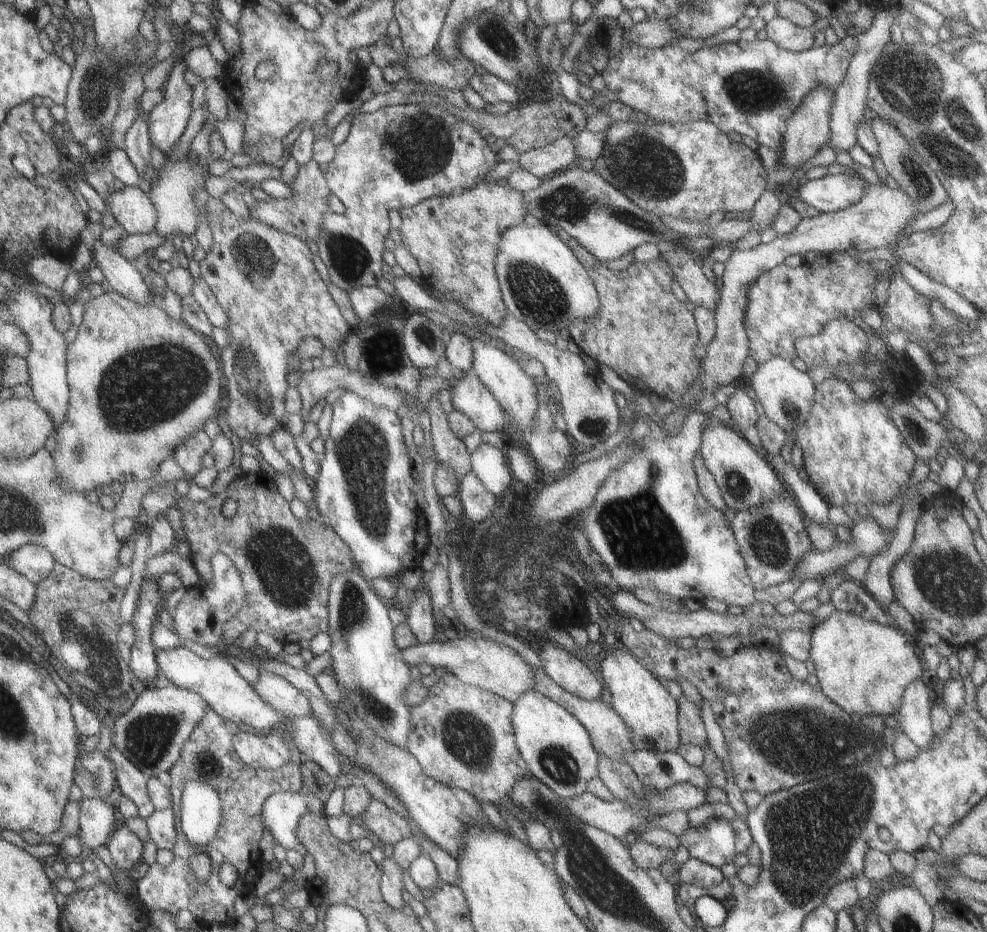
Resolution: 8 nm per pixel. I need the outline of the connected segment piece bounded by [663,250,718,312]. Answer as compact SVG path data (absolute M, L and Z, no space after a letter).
M670 250L663 258L671 266L674 280L679 284L687 296L687 300L695 306L705 306L711 312L717 306L718 291L711 277L705 276L701 271L699 262L691 260L684 252L676 253Z

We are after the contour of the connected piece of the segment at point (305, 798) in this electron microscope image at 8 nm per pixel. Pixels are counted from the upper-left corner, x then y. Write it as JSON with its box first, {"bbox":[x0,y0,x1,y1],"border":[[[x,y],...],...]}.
{"bbox":[261,787,323,856],"border":[[[303,787],[297,792],[277,791],[261,806],[261,825],[269,830],[273,841],[283,849],[292,849],[304,856],[307,850],[295,836],[297,822],[303,814],[322,814],[322,811],[323,802]]]}

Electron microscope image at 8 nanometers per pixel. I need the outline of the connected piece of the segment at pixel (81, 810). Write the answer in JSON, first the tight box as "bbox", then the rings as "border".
{"bbox":[78,799,115,849],"border":[[[82,799],[78,807],[79,842],[83,849],[95,849],[109,839],[115,829],[113,806],[105,800]]]}

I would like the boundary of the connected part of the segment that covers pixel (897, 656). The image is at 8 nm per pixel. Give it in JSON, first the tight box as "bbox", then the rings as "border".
{"bbox":[808,612,925,717],"border":[[[831,612],[810,631],[808,659],[814,667],[820,692],[849,714],[887,717],[898,710],[905,688],[925,669],[917,653],[917,644],[899,628],[866,620],[853,612]]]}

